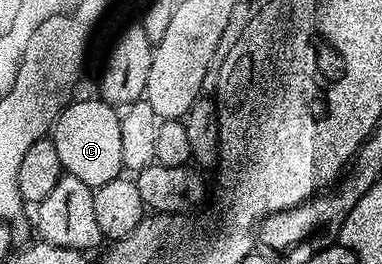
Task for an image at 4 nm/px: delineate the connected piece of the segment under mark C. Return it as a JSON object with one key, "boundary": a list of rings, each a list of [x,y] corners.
{"boundary":[[[99,97],[69,102],[53,123],[50,137],[54,141],[54,149],[58,149],[58,158],[65,172],[86,181],[86,185],[95,189],[106,185],[106,181],[121,178],[125,170],[122,132],[118,126],[118,110],[112,104]]]}

